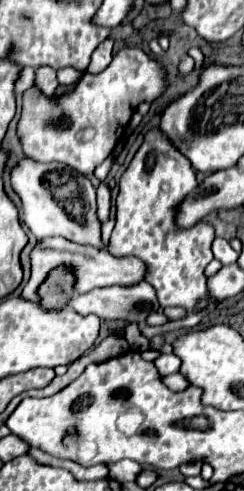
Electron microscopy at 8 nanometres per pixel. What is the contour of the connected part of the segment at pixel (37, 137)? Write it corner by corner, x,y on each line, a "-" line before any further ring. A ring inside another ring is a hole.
138,47
120,49
104,71
96,75
84,73
84,77
60,97
48,97
38,87
30,87
24,91
22,117
18,121
22,151
36,161
60,161
82,175
92,175
114,151
136,107
142,101
152,103
162,95
164,87
164,69

